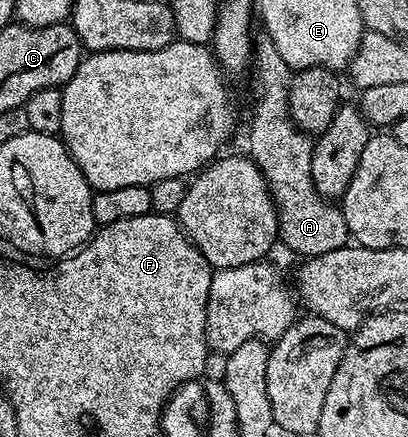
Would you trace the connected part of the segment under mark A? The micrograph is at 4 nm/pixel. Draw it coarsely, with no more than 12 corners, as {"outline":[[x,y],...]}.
{"outline":[[266,35],[250,156],[300,255],[343,249],[343,208],[318,195],[313,138],[288,118],[289,69]]}

